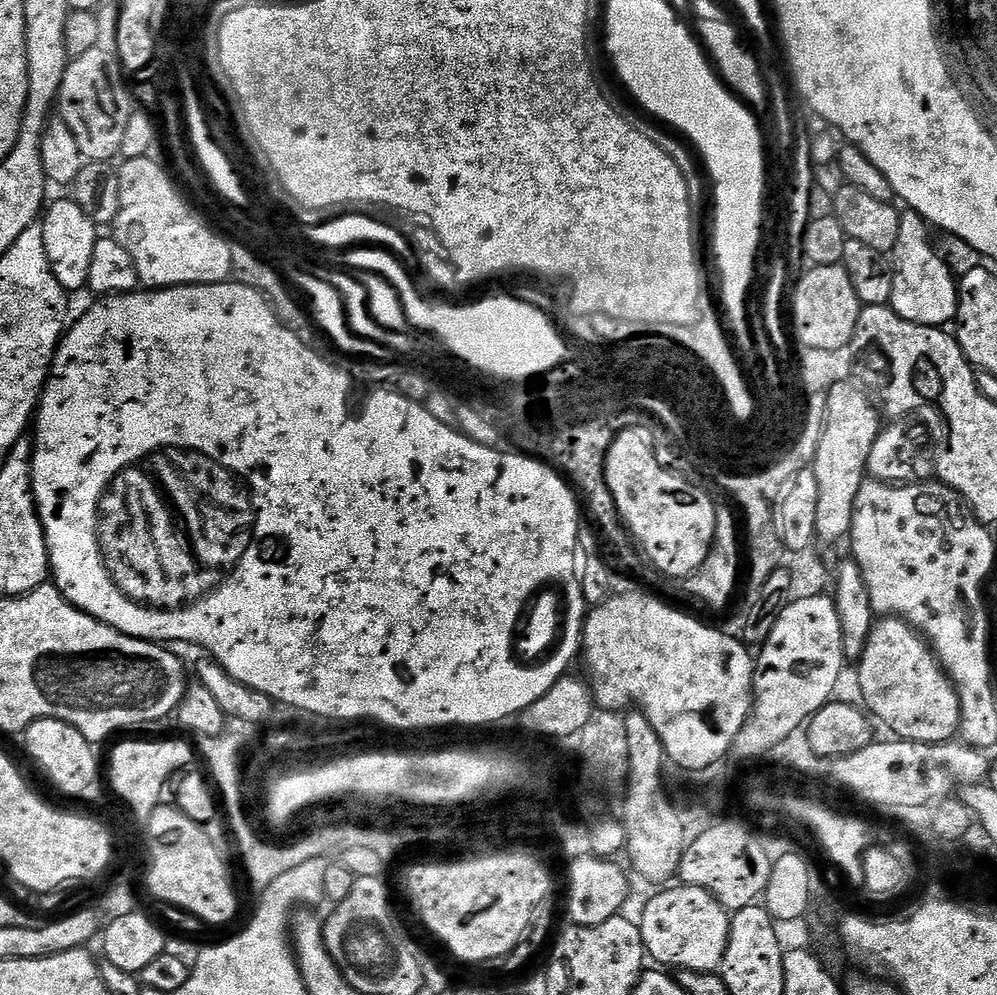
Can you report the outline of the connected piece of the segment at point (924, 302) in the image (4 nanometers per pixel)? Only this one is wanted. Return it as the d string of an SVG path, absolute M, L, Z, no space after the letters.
M901 211L898 242L894 242L890 263L894 278L890 307L903 320L931 328L944 328L955 321L956 311L960 305L957 277L936 252L934 236L928 221L923 220L916 212Z

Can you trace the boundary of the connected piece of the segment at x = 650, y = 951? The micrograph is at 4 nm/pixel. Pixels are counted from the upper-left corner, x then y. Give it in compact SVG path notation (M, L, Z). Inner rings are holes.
M680 884L676 888L672 887L649 895L644 913L638 916L645 953L660 963L657 965L668 970L676 968L680 972L716 972L724 963L732 925L728 909L698 886Z

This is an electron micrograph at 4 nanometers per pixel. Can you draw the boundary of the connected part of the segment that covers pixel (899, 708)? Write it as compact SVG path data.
M880 618L873 623L866 650L858 662L863 707L889 728L893 737L915 744L947 744L960 730L960 699L956 687L940 666L927 640L912 625L899 618Z

